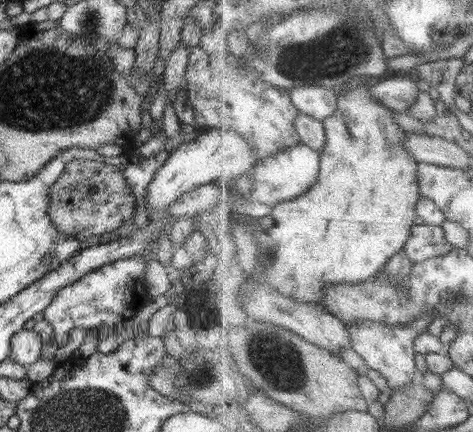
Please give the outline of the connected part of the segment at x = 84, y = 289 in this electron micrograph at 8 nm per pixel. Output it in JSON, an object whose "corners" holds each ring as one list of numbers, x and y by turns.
{"corners":[[134,255,105,264,61,289,42,313,44,320,51,324,54,330,54,340,59,346,67,344,70,340,70,330,73,328,111,327,125,322,123,312,127,312,128,306,133,304,133,289,137,281,143,282,144,269,143,256]]}

